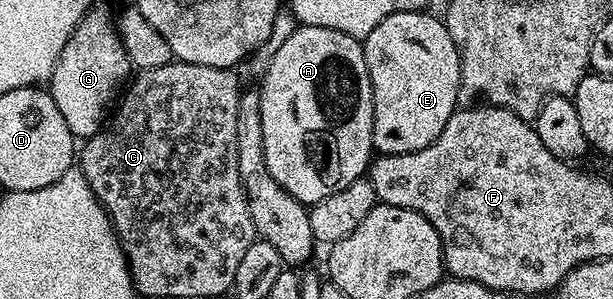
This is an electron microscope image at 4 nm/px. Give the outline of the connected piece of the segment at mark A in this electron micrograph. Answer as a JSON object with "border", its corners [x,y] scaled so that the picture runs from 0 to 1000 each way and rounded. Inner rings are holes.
{"border":[[[489,87],[445,177],[439,231],[429,247],[423,308],[426,445],[432,458],[432,552],[458,619],[485,672],[506,686],[530,659],[543,659],[563,619],[594,595],[608,542],[608,298],[587,134],[555,104],[529,90]]]}

